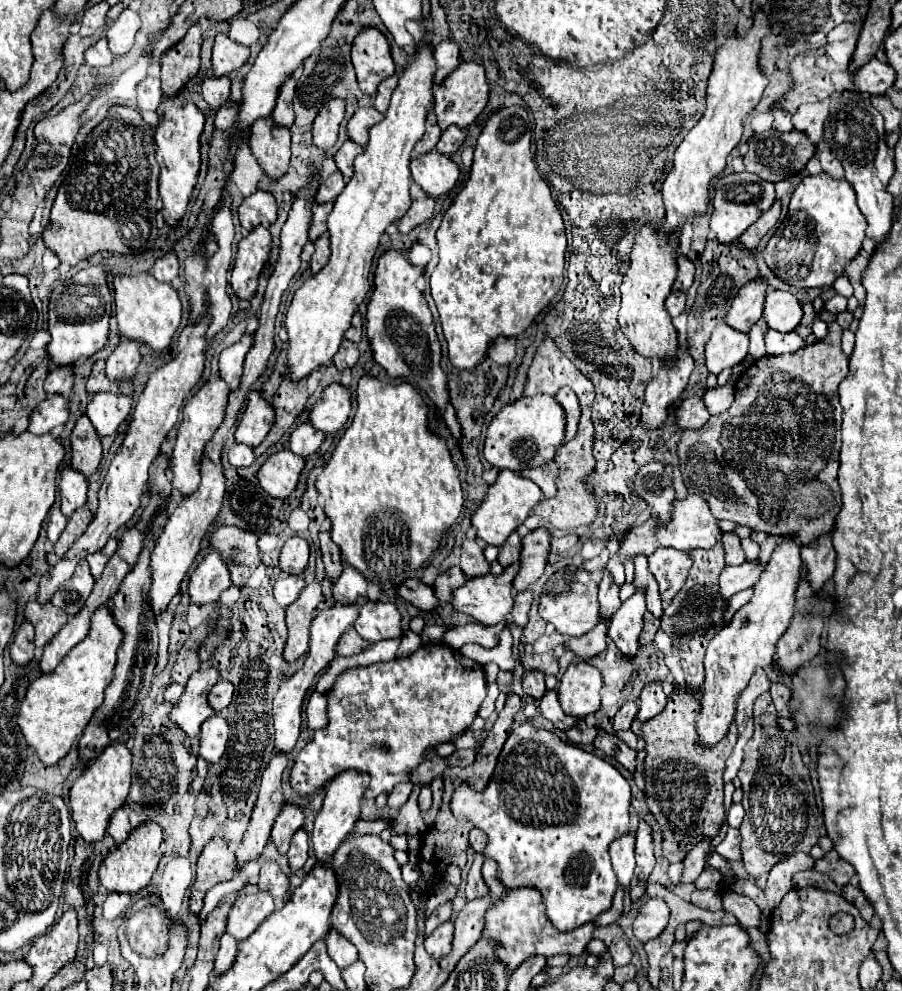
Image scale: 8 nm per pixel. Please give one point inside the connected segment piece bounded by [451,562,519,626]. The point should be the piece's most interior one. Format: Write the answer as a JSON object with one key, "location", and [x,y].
{"location":[489,599]}

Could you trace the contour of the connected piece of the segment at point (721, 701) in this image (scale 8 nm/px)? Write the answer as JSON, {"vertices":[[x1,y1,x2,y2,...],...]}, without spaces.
{"vertices":[[793,538,785,540,775,548,761,580,755,584,755,594,741,610,737,610,727,628,717,632,709,642,705,654,705,688,701,698,701,712,697,718,697,742,701,746,713,746,729,732,737,710,737,694,745,690,753,672,763,668,771,684,781,682,773,668,775,644,789,628,795,616,795,590,799,582,799,570,803,562,799,556,799,546]]}

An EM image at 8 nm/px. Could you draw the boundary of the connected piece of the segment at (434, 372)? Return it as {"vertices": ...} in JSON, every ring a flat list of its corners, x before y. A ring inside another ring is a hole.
{"vertices":[[389,250,379,258,379,264,377,264,377,270,375,270,375,290,371,294,371,300,367,304,367,314,365,314,367,336,369,336,369,342,371,342,371,348,373,348,375,362,381,364,391,378,409,378,415,388,421,388,431,398,431,402,437,408,437,416,443,418,445,408,449,404,449,388,447,388,447,376,445,376,443,368,439,366,439,362,441,362,441,342,439,342,437,332,435,332,433,316,431,316,431,310,427,306,427,300,423,296,423,292,415,286,415,282,421,274,423,274,423,270,411,266,403,252]]}

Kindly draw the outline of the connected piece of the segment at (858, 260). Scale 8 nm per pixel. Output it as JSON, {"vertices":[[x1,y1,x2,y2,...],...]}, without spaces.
{"vertices":[[859,252,859,254,845,266,845,274,849,276,849,280,851,280,853,288,855,288,855,298,859,300,859,304,863,304,863,300,865,300,865,288,863,288,863,284,861,284,861,274,863,274,863,270,867,268,867,264,869,264,869,258]]}

